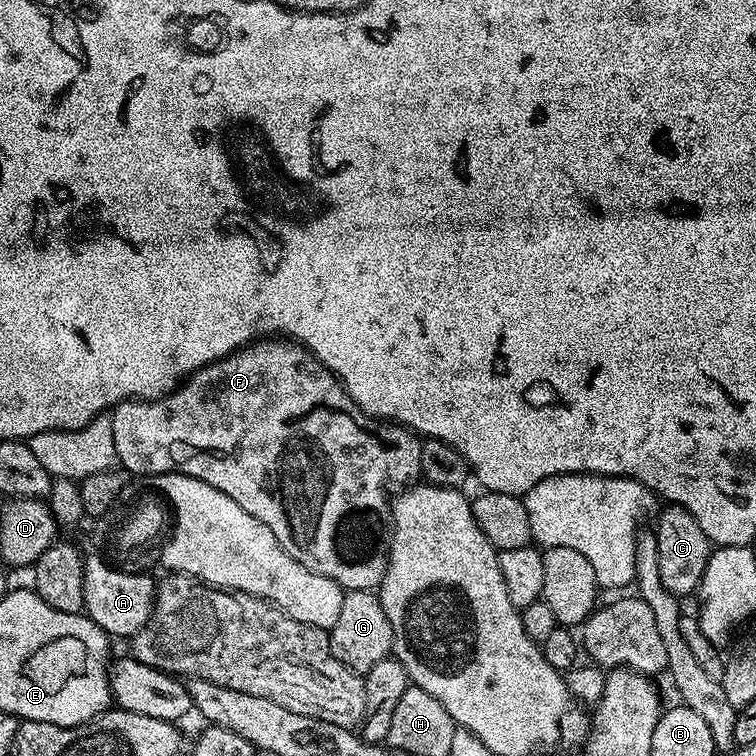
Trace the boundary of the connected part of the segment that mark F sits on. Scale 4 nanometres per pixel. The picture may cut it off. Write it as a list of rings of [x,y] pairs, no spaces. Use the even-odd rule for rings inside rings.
[[[261,338],[253,343],[237,348],[235,352],[199,368],[183,381],[169,396],[160,400],[124,400],[111,409],[114,426],[114,450],[119,467],[125,473],[133,472],[136,476],[151,478],[167,472],[181,472],[190,478],[198,478],[214,490],[222,490],[226,498],[238,502],[246,514],[254,514],[258,522],[270,526],[274,538],[306,570],[314,570],[314,574],[322,574],[322,578],[330,578],[341,588],[350,592],[367,592],[379,589],[386,567],[386,529],[390,524],[390,495],[384,487],[391,480],[408,480],[420,476],[420,459],[422,458],[421,437],[407,429],[403,424],[384,422],[375,432],[370,425],[370,417],[352,401],[348,391],[342,387],[336,375],[324,363],[316,359],[308,349],[284,338]]]

